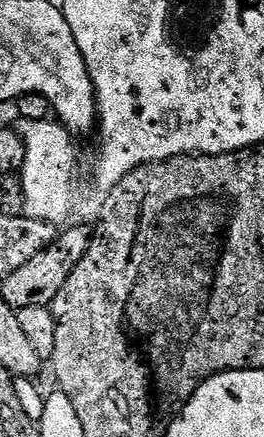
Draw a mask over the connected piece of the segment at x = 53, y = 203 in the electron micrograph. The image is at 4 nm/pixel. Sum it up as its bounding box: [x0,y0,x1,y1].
[19,121,77,224]

